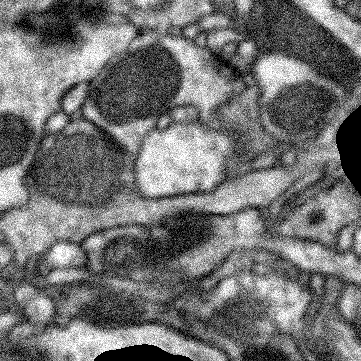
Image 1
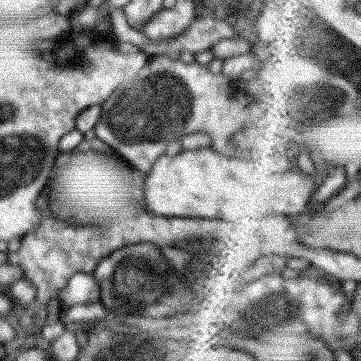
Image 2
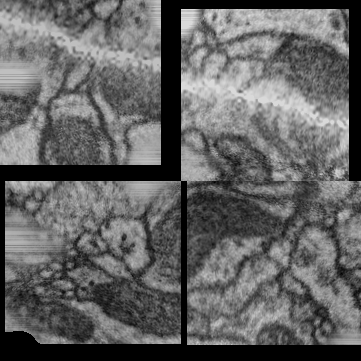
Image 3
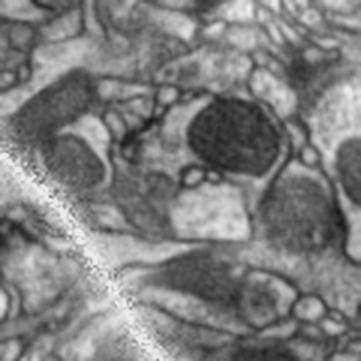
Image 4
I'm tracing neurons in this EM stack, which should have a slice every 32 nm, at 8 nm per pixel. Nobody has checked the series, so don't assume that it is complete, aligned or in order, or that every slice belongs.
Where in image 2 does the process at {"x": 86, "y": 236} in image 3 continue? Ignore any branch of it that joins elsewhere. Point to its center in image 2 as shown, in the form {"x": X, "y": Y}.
{"x": 80, "y": 289}

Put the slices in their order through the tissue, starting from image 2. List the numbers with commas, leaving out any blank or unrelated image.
2, 1, 4, 3

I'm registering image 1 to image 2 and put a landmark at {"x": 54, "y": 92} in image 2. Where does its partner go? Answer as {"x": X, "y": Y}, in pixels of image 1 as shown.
{"x": 42, "y": 70}

